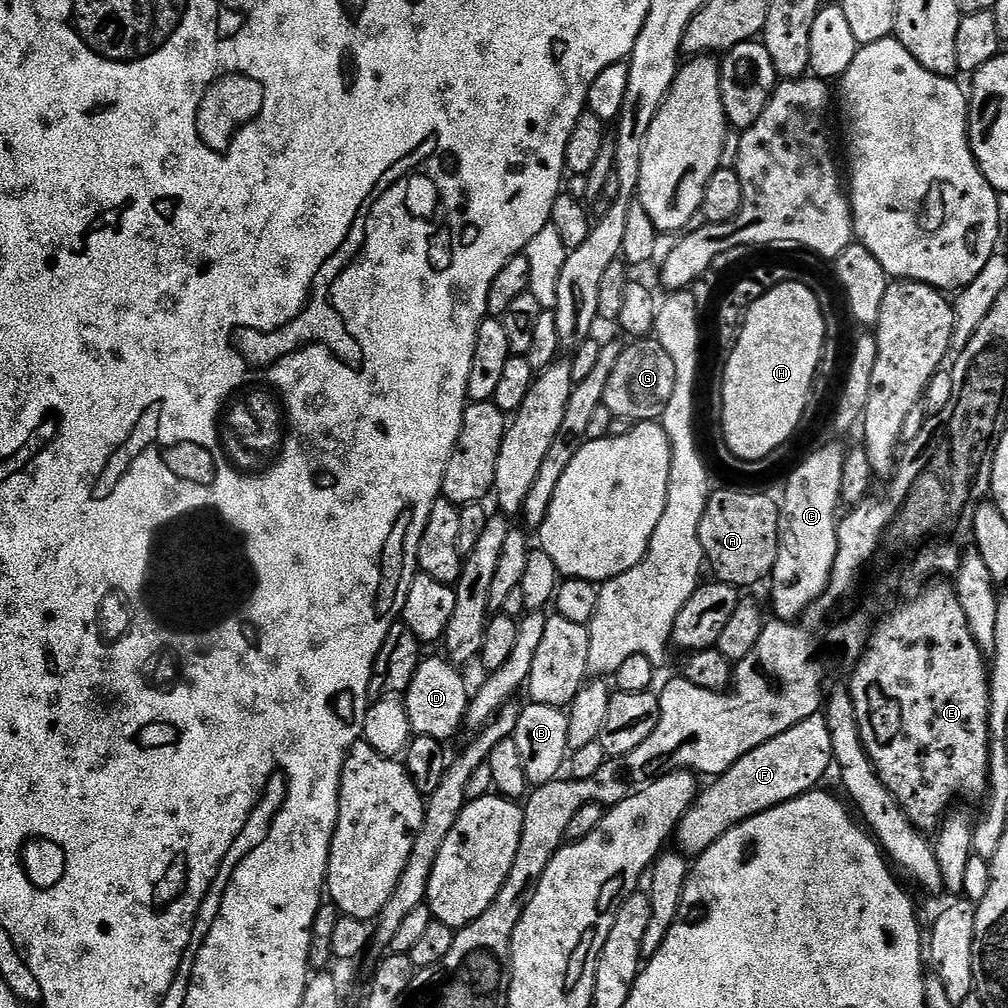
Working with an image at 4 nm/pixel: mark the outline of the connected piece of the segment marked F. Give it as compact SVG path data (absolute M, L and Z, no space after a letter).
M817 714L790 726L790 730L778 734L778 738L762 742L762 746L750 750L750 754L738 758L730 770L715 777L709 783L712 785L697 795L676 826L675 847L689 858L700 856L735 824L813 791L833 764L827 715Z

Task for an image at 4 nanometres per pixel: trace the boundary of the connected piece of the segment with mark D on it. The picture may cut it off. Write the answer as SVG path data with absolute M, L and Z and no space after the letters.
M421 659L418 670L402 700L408 712L409 726L415 735L448 742L448 739L459 730L460 724L462 728L468 714L470 687L468 688L460 672L463 671L447 659Z

